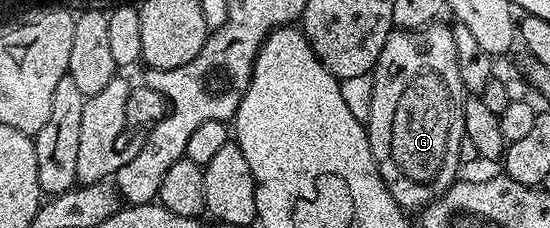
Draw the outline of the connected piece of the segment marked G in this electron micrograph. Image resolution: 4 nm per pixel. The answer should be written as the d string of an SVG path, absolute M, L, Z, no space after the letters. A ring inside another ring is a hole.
M434 21L427 27L419 27L416 31L406 31L404 29L394 29L387 37L387 45L383 45L383 53L379 53L379 61L374 65L371 76L373 79L374 92L371 93L370 117L367 122L367 130L369 132L369 144L371 145L371 153L377 162L379 173L383 177L383 181L387 185L387 189L391 193L391 197L395 197L395 201L401 208L420 209L429 203L433 203L439 196L451 186L458 178L457 167L462 166L459 157L459 145L465 136L465 126L463 125L463 109L467 92L463 85L463 77L459 77L459 61L455 59L455 37L453 36L452 26L444 27L441 21Z

